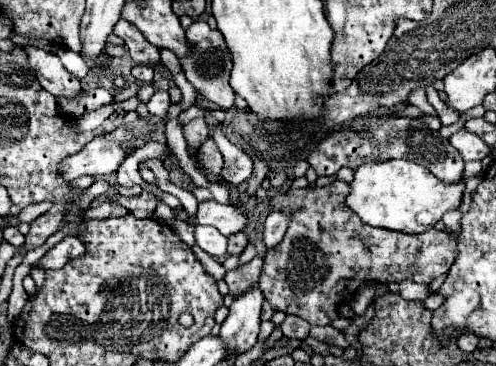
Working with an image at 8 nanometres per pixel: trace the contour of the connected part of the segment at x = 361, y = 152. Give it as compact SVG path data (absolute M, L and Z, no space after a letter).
M378 107L378 111L370 111L368 115L360 117L354 125L344 127L340 131L332 131L326 139L318 143L318 147L310 153L308 163L318 175L336 175L342 167L356 169L362 163L382 163L390 159L390 149L410 149L408 153L400 155L404 159L412 159L424 167L428 167L438 179L444 183L456 183L462 179L464 173L464 159L460 153L444 139L438 131L432 131L422 119L400 117L396 107Z

